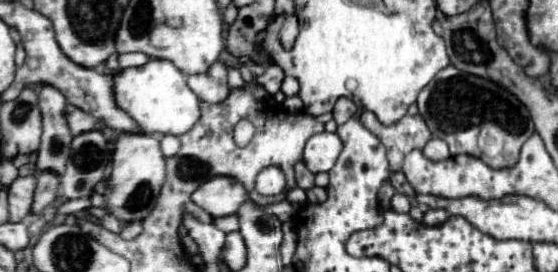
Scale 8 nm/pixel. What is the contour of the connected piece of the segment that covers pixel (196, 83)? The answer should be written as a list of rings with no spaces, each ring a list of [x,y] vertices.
[[[215,62],[209,72],[201,76],[189,76],[187,78],[189,88],[209,104],[219,104],[227,100],[229,96],[229,82],[227,82],[227,66],[223,62]]]

